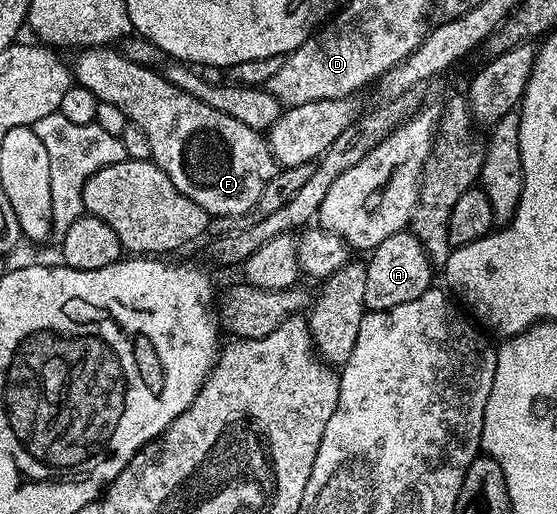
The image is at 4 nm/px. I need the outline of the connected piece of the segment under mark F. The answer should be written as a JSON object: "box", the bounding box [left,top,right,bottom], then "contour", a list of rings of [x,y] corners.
{"box":[70,46,278,217],"contour":[[[84,46],[77,52],[80,53],[76,61],[70,64],[75,83],[90,90],[90,94],[94,94],[100,103],[118,106],[118,110],[126,114],[129,124],[138,126],[142,134],[146,134],[152,151],[152,163],[163,170],[166,178],[170,178],[170,182],[174,182],[174,186],[178,186],[190,202],[198,202],[209,217],[248,216],[251,213],[260,195],[269,191],[278,171],[267,139],[261,133],[250,130],[250,126],[238,122],[238,118],[230,118],[230,114],[222,114],[222,110],[214,110],[214,106],[206,106],[206,102],[198,102],[198,98],[178,90],[178,86],[165,80],[155,67],[126,58],[123,51],[115,47]]]}

